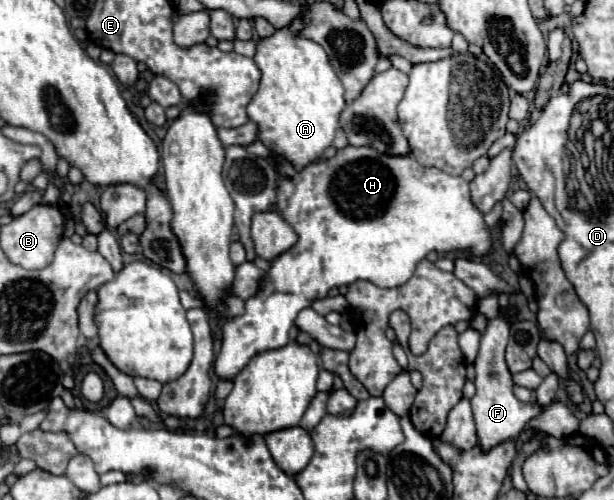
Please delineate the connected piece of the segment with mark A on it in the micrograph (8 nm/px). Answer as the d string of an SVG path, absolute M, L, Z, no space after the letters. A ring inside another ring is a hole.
M299 16L273 36L257 42L253 56L261 70L261 86L247 106L247 116L259 126L259 140L273 154L283 156L295 168L321 160L325 148L331 146L339 126L339 114L345 106L345 88L331 66L331 60L321 44L301 38L305 20Z

